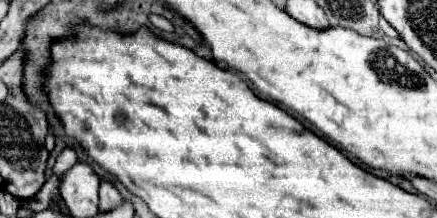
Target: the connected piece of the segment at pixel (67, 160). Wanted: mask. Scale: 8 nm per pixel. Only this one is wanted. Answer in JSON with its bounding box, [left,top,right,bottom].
[53,147,77,179]

